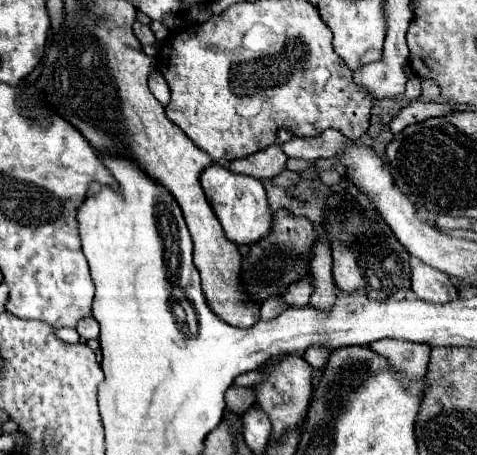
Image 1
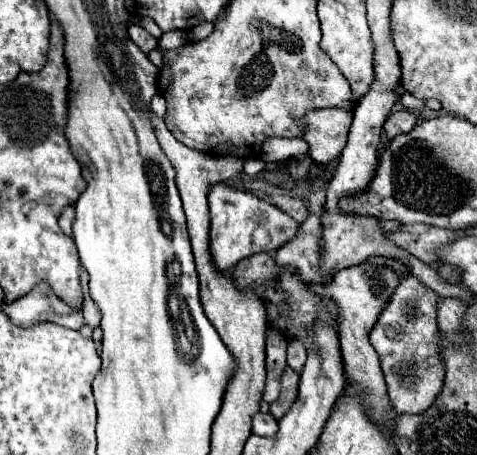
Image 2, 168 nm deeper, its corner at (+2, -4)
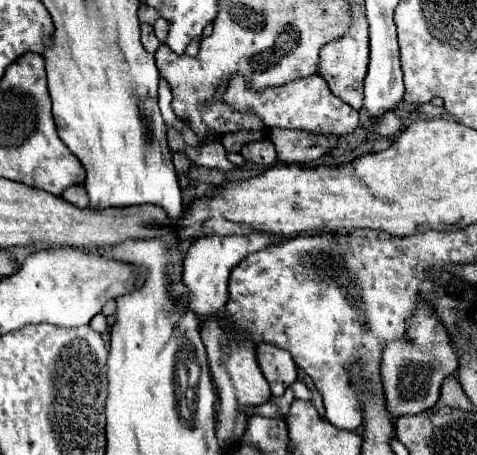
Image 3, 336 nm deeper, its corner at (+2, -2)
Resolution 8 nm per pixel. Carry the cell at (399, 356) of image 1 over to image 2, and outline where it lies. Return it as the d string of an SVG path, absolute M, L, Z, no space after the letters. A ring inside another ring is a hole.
M406 275L370 331L370 343L380 355L388 395L398 413L426 411L442 389L444 363L440 357L440 331L436 323L436 305L440 299L440 295L420 283L414 275Z

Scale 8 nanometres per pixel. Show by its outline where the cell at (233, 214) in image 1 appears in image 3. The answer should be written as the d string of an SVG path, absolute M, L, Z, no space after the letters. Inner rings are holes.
M250 231L246 235L208 235L208 237L200 237L192 243L192 247L188 249L186 257L184 257L184 283L190 289L190 309L194 313L198 313L198 319L212 315L218 315L218 311L224 309L226 301L228 301L228 277L232 273L232 269L248 255L260 249L270 247L272 243L282 243L284 237L282 235L274 235L274 233L266 233L266 231Z

